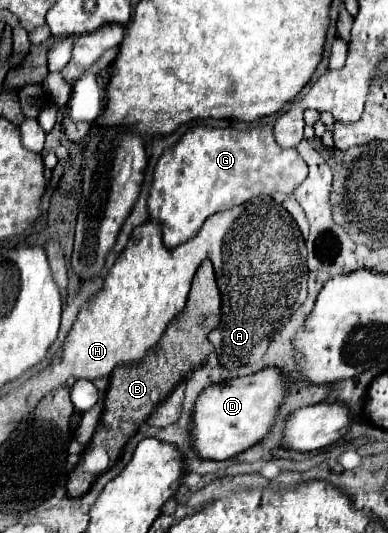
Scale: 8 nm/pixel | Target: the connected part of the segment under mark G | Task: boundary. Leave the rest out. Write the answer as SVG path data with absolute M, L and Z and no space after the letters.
M269 124L251 130L195 126L169 150L155 166L149 186L149 220L159 222L165 248L173 250L185 244L217 212L245 204L259 194L293 192L307 176L307 164L295 148L281 148L273 138Z

